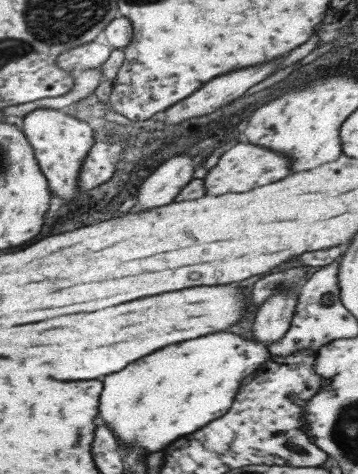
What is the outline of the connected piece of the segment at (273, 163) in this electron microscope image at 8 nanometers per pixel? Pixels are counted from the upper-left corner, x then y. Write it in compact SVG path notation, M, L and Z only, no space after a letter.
M235 144L205 174L203 188L205 188L207 196L221 196L221 194L227 194L227 192L247 192L247 190L253 190L253 188L263 186L267 182L277 182L283 176L287 176L287 172L289 172L287 170L287 158L283 158L281 154L269 152L265 148L251 146L251 144Z

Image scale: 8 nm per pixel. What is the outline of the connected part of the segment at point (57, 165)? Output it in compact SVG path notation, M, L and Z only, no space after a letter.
M33 110L23 118L21 124L23 136L35 154L37 166L41 168L41 174L45 176L49 190L65 202L75 202L81 194L79 170L95 142L87 122L75 120L73 116L57 110Z

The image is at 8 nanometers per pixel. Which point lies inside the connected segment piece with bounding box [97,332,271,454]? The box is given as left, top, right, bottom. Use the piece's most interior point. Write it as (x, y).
(174, 391)

